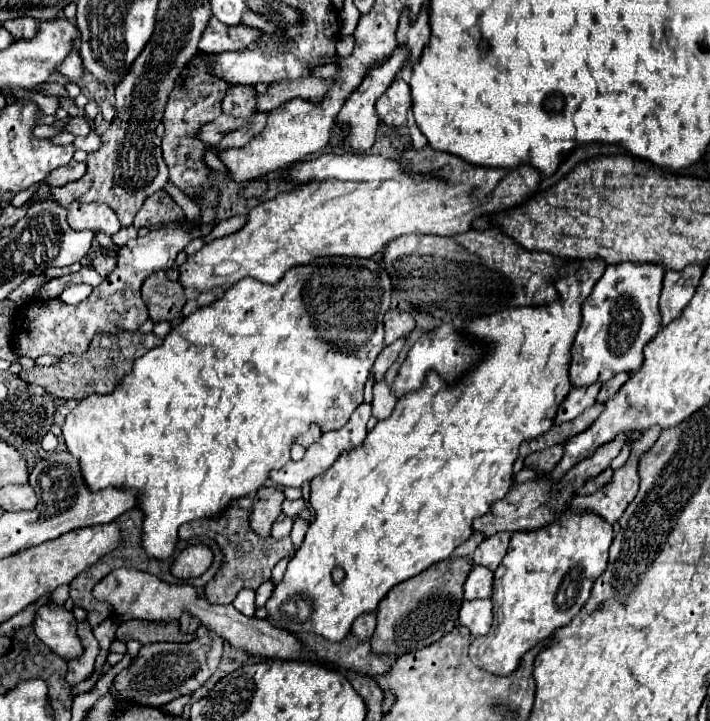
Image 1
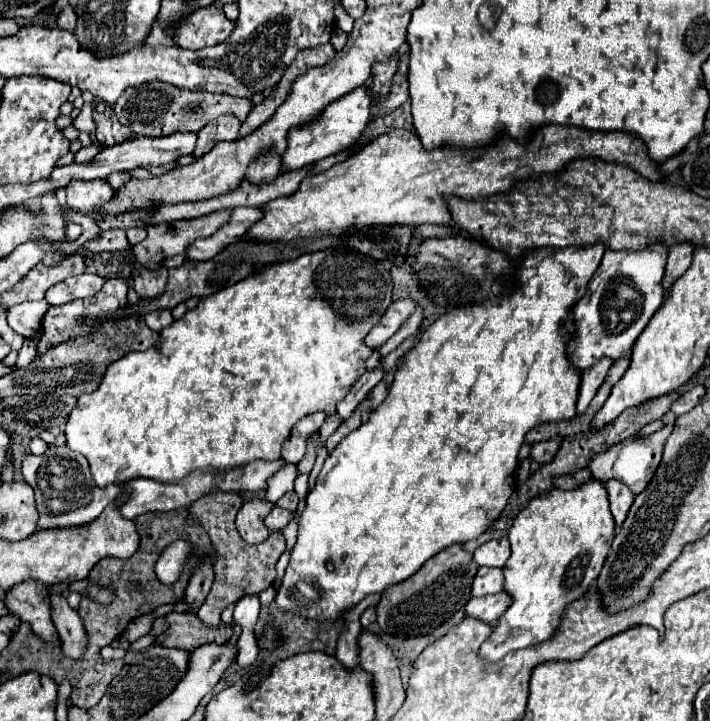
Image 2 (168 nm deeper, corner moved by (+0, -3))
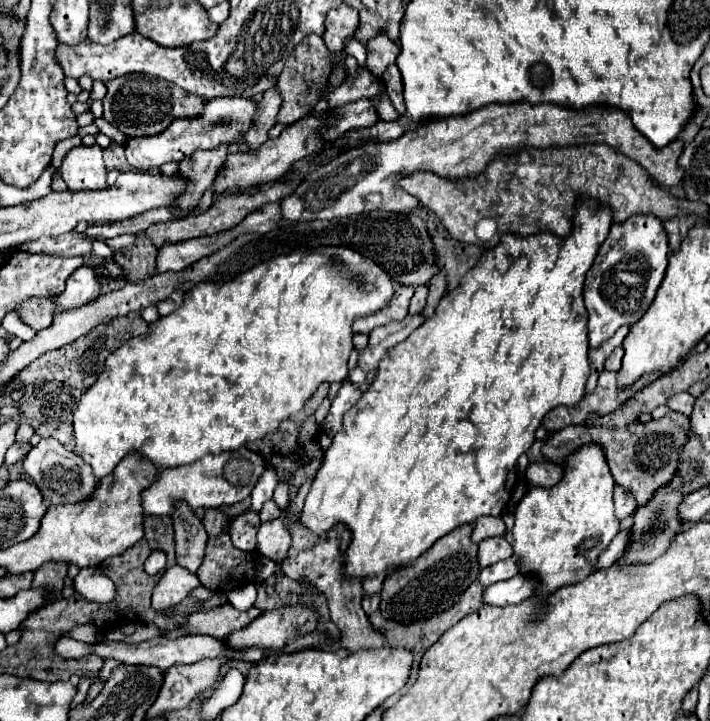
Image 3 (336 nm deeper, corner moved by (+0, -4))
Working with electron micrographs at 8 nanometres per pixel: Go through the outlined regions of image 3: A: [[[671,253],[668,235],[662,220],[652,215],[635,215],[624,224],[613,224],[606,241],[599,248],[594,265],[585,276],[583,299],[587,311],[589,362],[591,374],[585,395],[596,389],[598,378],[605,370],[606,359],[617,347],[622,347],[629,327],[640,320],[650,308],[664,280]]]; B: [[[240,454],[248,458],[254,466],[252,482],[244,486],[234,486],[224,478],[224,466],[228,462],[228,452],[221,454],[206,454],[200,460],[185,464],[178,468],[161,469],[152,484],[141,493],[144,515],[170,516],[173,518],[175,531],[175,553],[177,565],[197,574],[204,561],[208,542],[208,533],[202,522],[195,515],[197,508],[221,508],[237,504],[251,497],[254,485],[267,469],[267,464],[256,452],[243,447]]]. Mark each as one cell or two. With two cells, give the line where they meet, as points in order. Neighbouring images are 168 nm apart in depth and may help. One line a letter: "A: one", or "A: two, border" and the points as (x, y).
A: two, border (629, 326), (622, 325), (612, 337), (597, 347), (589, 349)
B: two, border (194, 511), (184, 502), (179, 502), (175, 506), (172, 516)

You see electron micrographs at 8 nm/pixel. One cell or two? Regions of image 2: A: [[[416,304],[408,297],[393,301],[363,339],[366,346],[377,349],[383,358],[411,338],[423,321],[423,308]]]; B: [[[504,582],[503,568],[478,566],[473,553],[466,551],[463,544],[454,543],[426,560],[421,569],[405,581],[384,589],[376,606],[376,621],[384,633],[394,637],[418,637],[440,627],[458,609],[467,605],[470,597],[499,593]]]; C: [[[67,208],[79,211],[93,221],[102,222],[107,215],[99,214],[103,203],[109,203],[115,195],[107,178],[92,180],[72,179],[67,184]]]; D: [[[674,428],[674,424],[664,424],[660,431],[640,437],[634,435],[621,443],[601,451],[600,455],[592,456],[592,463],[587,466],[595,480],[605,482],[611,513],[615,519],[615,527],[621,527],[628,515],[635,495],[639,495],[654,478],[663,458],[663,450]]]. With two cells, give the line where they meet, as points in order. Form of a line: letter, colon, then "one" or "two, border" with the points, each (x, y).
A: two, border (416, 305), (395, 333), (377, 349)
B: two, border (479, 566), (470, 587), (470, 593), (473, 596)
C: one
D: two, border (604, 481), (612, 478), (621, 480), (634, 495)

